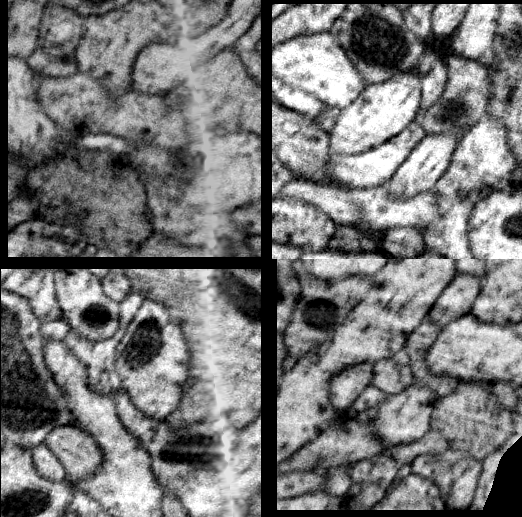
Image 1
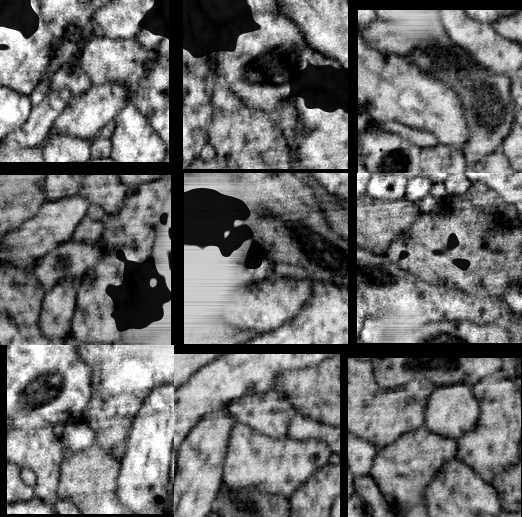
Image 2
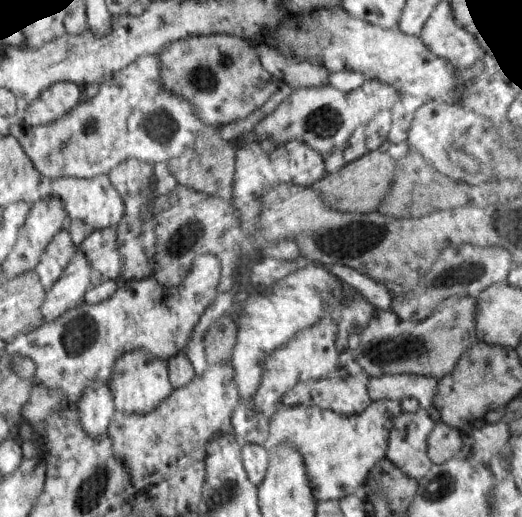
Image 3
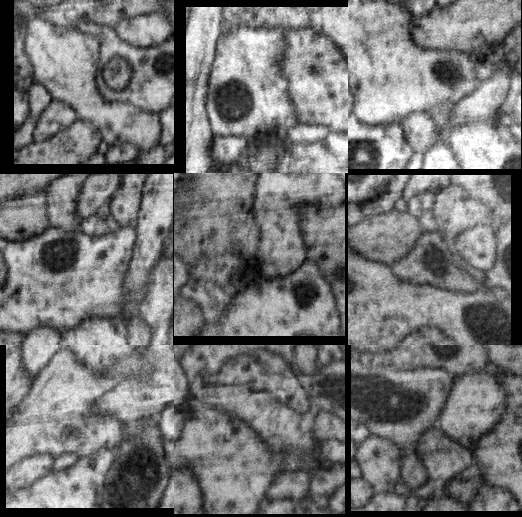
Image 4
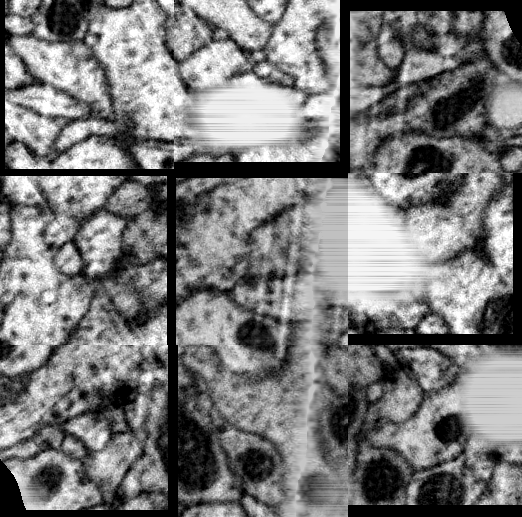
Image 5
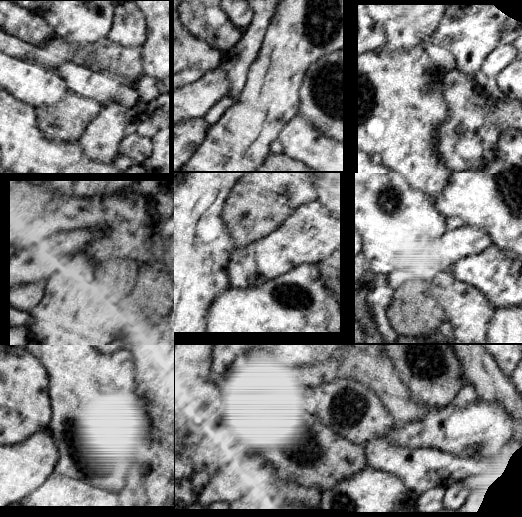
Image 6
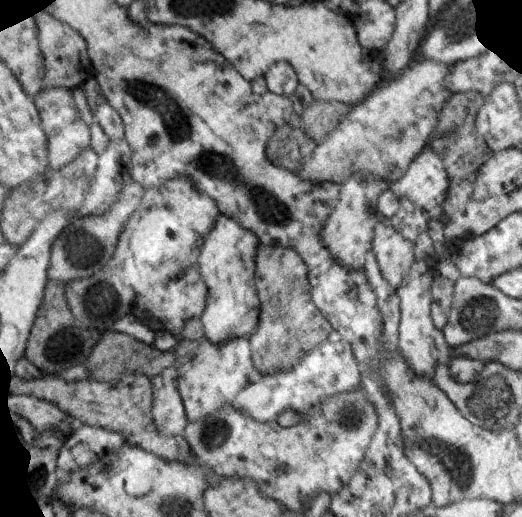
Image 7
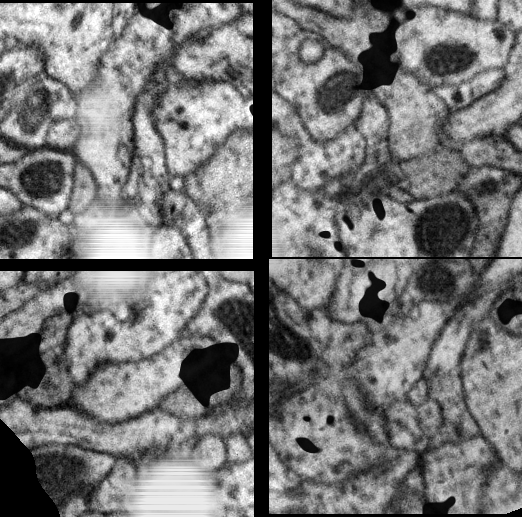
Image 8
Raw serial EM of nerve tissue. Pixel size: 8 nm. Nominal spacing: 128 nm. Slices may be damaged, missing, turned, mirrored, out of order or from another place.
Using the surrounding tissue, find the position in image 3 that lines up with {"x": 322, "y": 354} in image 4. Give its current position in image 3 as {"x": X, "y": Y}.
{"x": 358, "y": 324}

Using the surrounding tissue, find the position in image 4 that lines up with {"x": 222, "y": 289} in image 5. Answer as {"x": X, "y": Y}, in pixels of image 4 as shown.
{"x": 253, "y": 292}

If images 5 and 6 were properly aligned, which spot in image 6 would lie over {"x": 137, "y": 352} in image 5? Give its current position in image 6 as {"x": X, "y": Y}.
{"x": 206, "y": 384}

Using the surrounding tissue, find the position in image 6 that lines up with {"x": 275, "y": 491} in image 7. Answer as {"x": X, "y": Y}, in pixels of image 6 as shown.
{"x": 453, "y": 119}

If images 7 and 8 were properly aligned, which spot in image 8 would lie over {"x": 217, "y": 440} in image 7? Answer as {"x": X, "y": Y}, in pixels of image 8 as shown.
{"x": 334, "y": 81}

